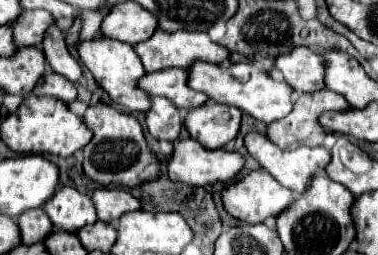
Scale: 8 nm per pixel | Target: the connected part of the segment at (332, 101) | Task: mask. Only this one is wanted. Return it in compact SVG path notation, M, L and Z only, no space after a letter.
M324 89L324 91L316 91L316 93L308 93L308 95L302 93L296 99L294 109L292 109L290 115L286 115L284 119L268 125L268 139L272 139L272 143L276 143L284 151L286 149L298 149L302 145L306 145L306 147L320 147L324 137L328 135L328 131L318 123L318 117L324 111L348 111L348 109L352 109L350 103L342 95L338 95L334 91Z

